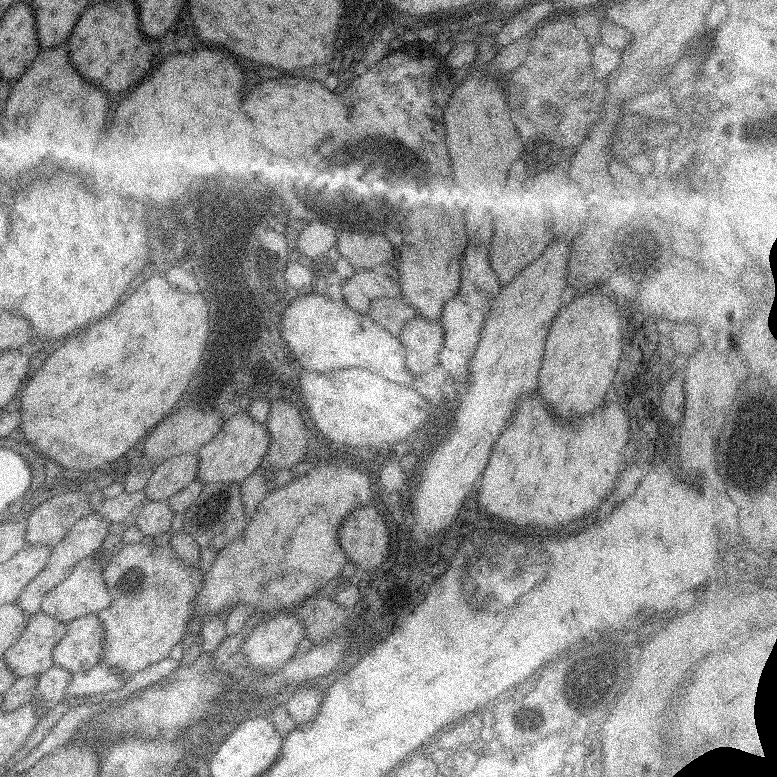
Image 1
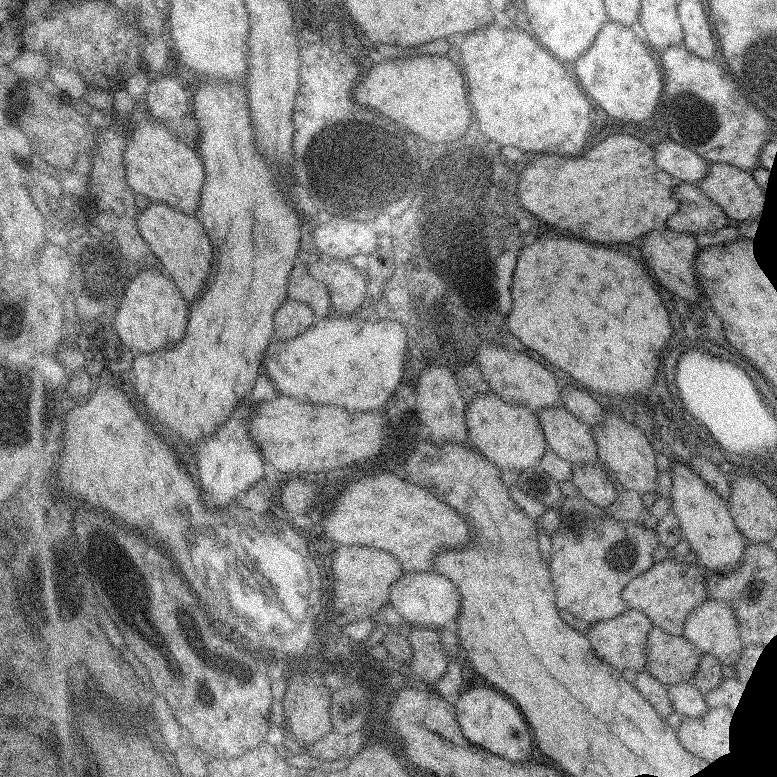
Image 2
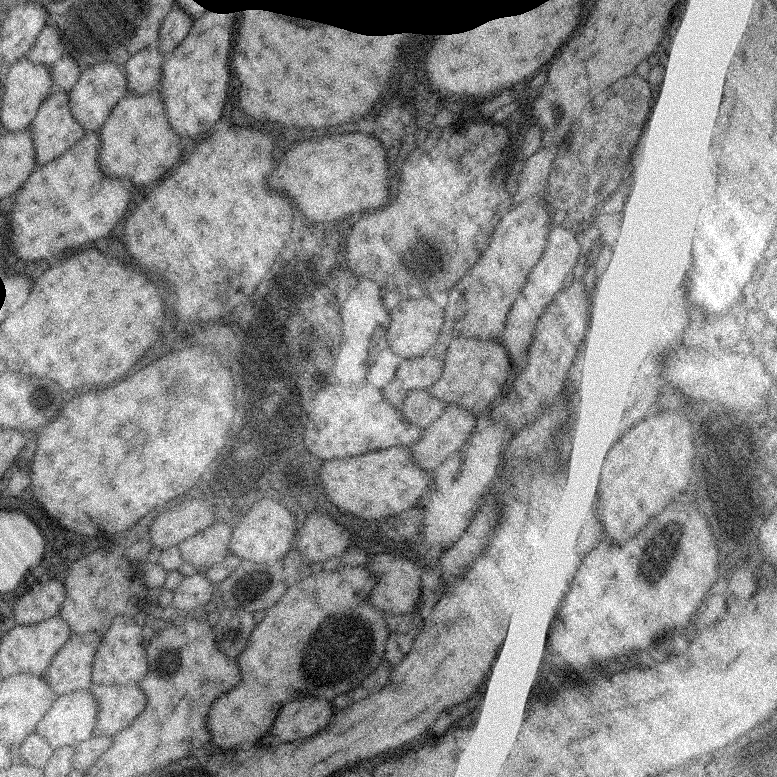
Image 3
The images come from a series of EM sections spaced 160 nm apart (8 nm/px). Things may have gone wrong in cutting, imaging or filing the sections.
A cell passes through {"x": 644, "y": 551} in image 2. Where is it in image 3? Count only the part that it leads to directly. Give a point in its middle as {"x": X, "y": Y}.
{"x": 184, "y": 672}

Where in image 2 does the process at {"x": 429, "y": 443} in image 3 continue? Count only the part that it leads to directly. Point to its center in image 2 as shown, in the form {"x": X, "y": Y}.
{"x": 294, "y": 318}

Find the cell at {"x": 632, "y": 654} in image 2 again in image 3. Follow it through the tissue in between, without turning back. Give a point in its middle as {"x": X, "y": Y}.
{"x": 118, "y": 704}

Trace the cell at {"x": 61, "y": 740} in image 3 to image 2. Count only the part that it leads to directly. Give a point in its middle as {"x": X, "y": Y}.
{"x": 672, "y": 659}

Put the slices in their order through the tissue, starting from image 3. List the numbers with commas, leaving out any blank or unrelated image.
3, 1, 2

